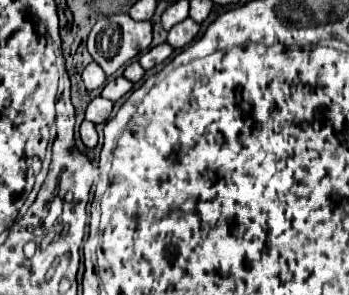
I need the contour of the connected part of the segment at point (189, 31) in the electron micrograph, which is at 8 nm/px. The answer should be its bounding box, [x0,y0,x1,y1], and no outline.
[167,19,199,49]

